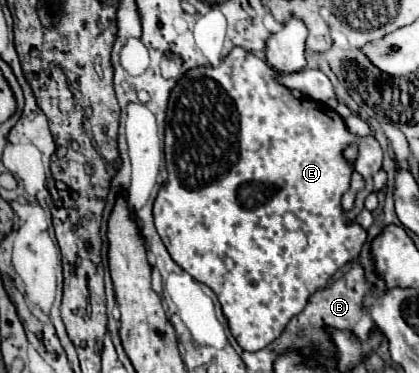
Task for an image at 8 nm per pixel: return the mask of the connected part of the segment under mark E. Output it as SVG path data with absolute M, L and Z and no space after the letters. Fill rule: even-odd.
M234 47L230 51L230 55L220 63L220 67L206 65L206 67L192 69L176 83L176 87L174 87L174 91L170 95L168 117L166 117L166 147L164 147L164 151L166 151L168 179L160 187L158 197L154 201L156 231L162 237L168 253L172 255L172 259L186 273L190 273L196 281L208 285L216 293L216 297L218 297L218 301L222 305L222 311L224 311L224 315L228 319L232 335L236 337L236 341L246 351L260 351L266 345L270 345L274 339L278 339L282 329L286 327L286 323L306 307L308 297L316 289L326 287L330 283L330 279L334 277L334 273L342 265L346 265L348 261L352 261L352 259L356 259L360 255L360 249L366 243L368 233L360 225L346 225L346 221L356 219L358 213L364 209L364 199L374 191L372 177L382 167L382 147L374 139L374 135L358 137L358 135L350 133L346 123L342 121L342 117L338 113L334 113L334 109L330 109L326 103L320 103L320 101L292 97L288 87L274 81L274 75L276 75L276 71L272 67L268 67L266 61L258 59L250 51L244 51L242 47ZM348 143L358 143L358 161L356 161L354 167L350 167L346 163L346 159L342 157L342 149ZM352 171L362 173L362 177L366 179L366 187L356 195L354 207L350 211L344 211L342 209L342 195L350 189Z

